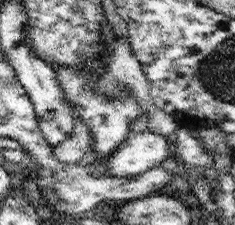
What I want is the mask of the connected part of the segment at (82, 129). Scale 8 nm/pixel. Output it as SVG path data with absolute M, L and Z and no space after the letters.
M75 114L73 135L71 139L59 145L53 145L55 157L60 162L77 164L81 157L92 149L92 137L89 128Z

